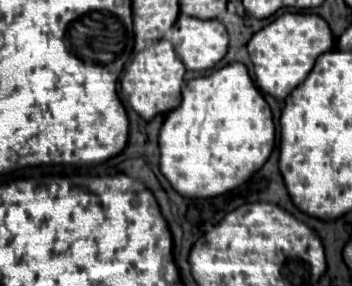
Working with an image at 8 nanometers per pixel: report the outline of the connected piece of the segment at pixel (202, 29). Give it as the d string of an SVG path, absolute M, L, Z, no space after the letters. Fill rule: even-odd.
M179 16L171 42L187 70L201 72L215 66L229 48L229 34L217 20Z

